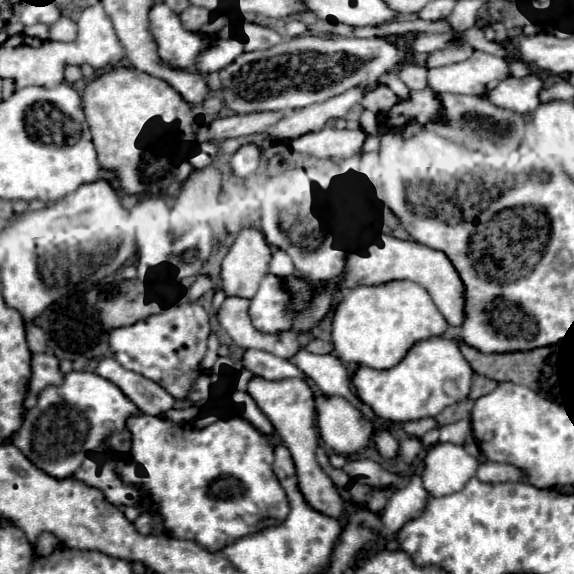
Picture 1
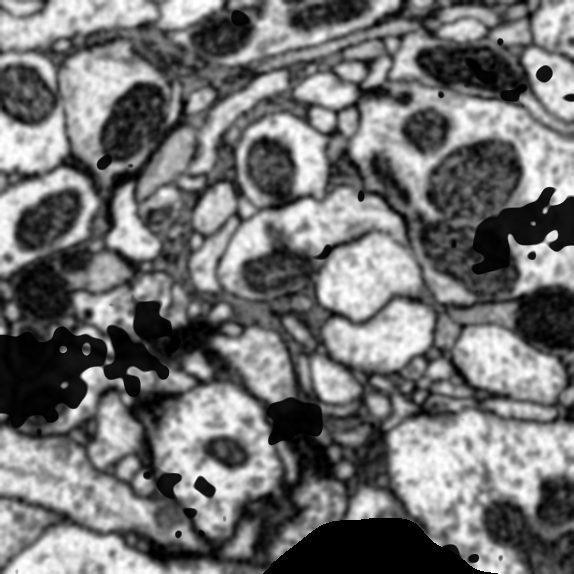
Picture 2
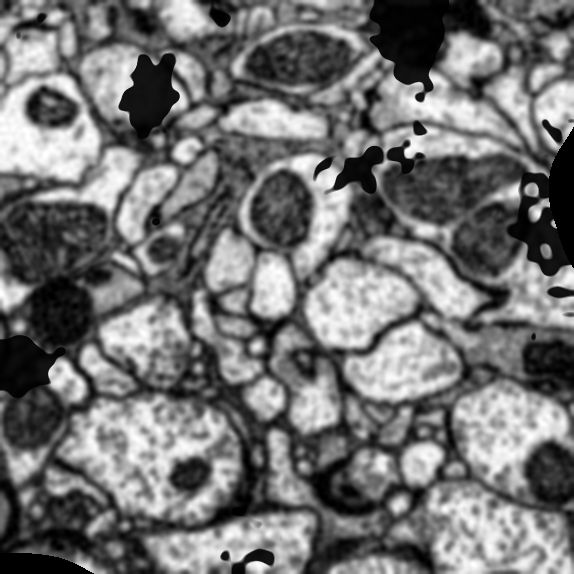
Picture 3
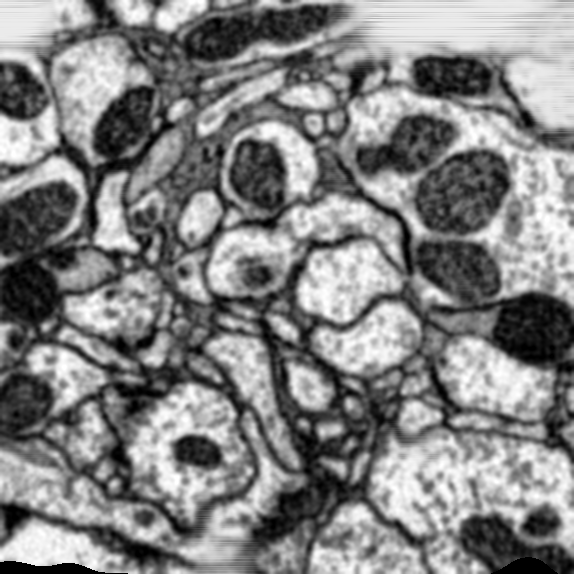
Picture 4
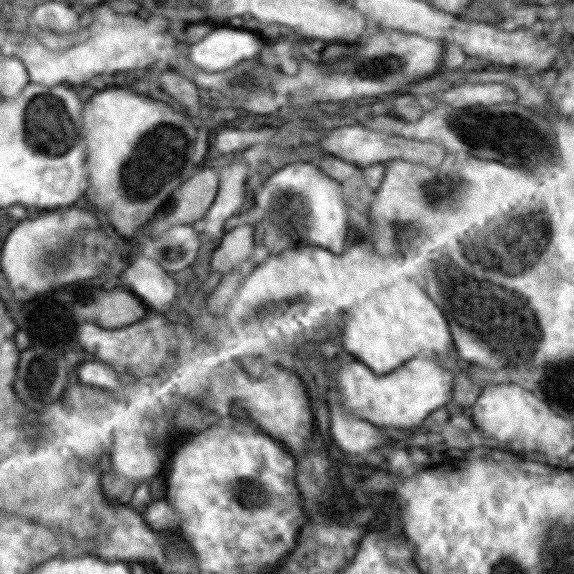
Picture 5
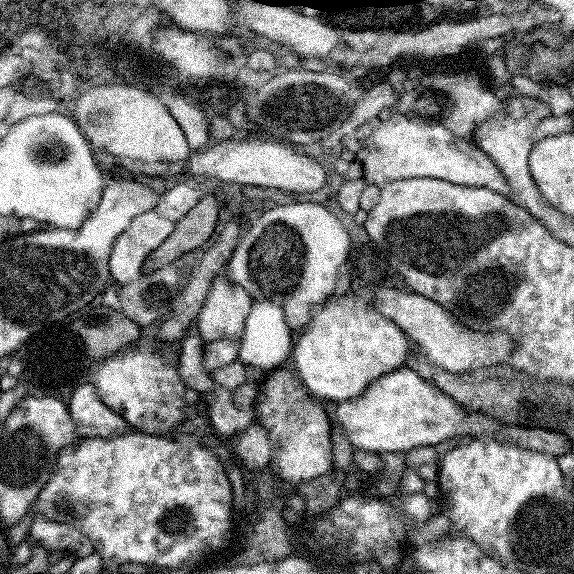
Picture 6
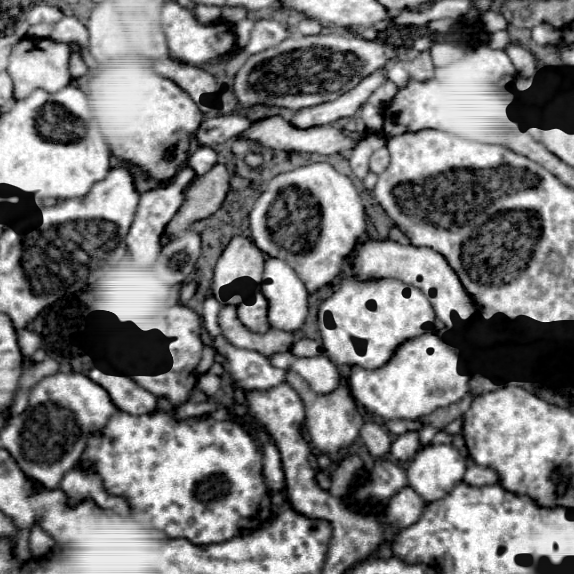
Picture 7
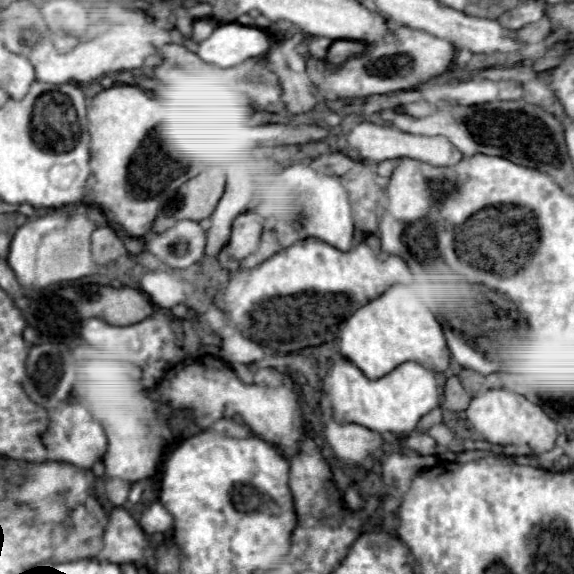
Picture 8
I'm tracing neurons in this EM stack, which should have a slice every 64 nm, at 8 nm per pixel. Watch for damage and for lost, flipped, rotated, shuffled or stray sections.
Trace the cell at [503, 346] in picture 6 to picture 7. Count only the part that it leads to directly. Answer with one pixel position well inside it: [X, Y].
[422, 267]

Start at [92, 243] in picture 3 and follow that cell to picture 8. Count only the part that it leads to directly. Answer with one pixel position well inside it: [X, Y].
[52, 249]

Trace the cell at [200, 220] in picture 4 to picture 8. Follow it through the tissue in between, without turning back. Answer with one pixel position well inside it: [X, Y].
[248, 228]

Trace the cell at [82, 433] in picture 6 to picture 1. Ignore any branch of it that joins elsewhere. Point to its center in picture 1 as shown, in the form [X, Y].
[152, 400]

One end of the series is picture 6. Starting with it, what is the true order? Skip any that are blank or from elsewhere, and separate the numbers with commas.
6, 3, 7, 1, 4, 2, 5, 8

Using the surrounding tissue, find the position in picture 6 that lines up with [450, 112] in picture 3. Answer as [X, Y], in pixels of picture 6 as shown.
[448, 164]

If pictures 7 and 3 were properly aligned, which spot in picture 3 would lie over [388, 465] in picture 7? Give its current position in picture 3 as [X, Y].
[373, 453]

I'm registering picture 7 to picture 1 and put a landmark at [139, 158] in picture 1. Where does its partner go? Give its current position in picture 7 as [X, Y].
[147, 157]

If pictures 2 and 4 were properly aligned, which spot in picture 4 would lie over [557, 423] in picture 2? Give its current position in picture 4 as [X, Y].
[536, 436]

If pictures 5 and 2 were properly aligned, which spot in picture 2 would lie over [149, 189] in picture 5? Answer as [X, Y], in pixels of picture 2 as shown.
[127, 150]

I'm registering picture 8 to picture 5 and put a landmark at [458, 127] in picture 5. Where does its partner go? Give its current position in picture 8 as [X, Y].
[465, 124]

